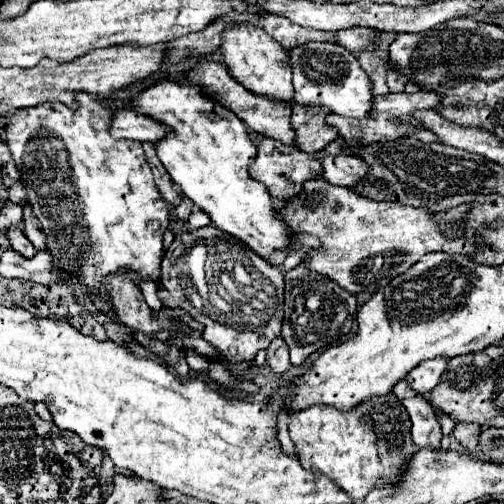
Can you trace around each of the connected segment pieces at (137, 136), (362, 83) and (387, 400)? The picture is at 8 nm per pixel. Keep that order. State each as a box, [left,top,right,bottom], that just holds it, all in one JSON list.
[[109,109,161,143],[287,41,371,117],[289,393,415,497]]

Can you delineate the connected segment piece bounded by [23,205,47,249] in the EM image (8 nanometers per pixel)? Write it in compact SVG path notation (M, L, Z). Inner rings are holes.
M25 205L23 219L25 219L25 223L23 223L23 233L25 233L25 237L35 245L35 249L45 249L47 237L45 237L45 233L41 231L41 223L37 221L37 217L33 215L33 209L29 209L29 205Z

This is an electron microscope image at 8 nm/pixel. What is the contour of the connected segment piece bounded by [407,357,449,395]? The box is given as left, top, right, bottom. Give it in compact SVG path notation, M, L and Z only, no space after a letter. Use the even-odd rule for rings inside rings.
M435 357L435 359L427 359L421 365L417 365L417 369L413 369L413 373L409 373L409 385L417 391L417 393L427 393L429 389L433 389L441 377L441 373L445 371L449 359L447 357Z

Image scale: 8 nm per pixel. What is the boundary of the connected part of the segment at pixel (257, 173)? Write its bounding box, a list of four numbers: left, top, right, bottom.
[249,137,321,199]

